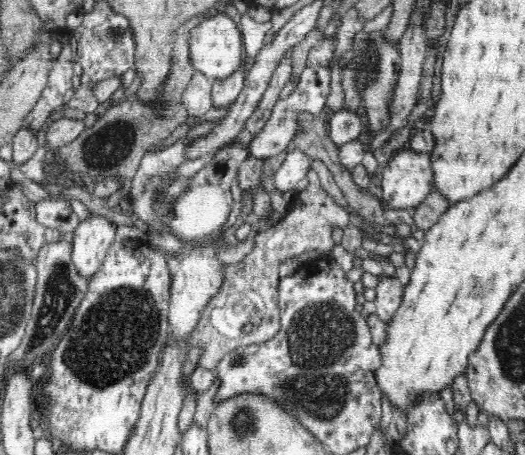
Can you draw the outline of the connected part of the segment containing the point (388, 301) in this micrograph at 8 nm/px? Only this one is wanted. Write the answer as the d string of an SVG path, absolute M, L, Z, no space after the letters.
M379 276L379 285L375 288L377 298L375 299L376 315L386 325L395 316L395 311L401 306L404 295L404 286L397 277Z

